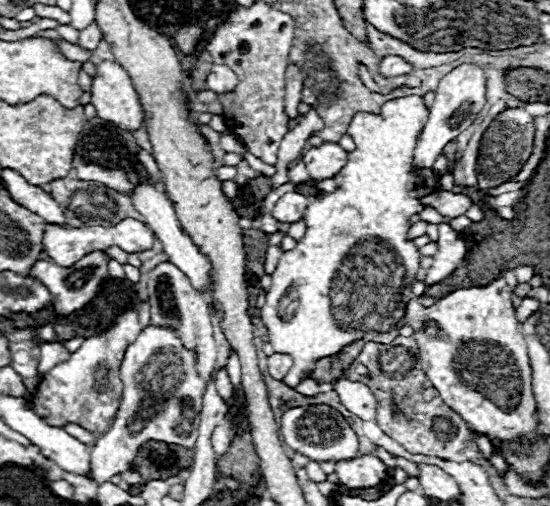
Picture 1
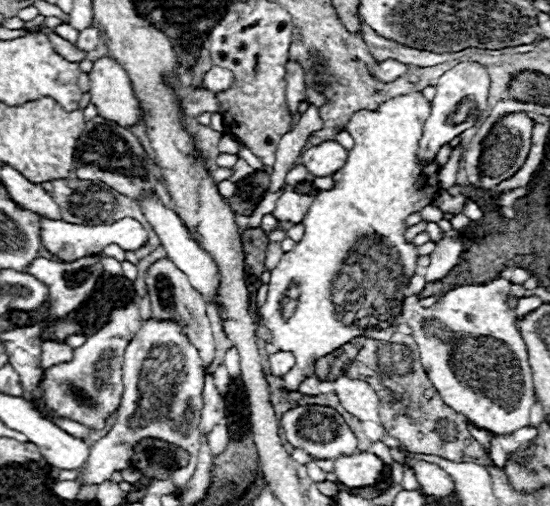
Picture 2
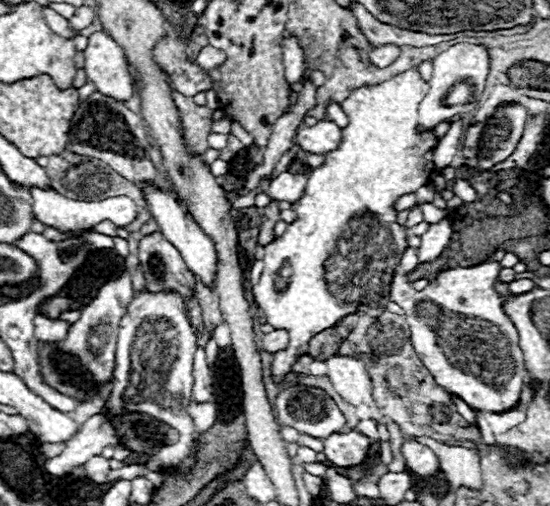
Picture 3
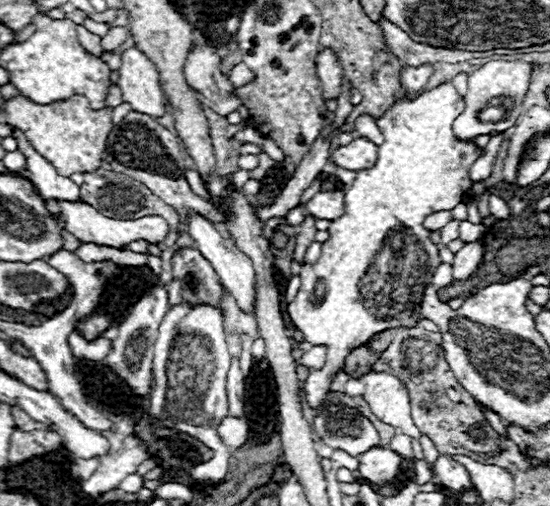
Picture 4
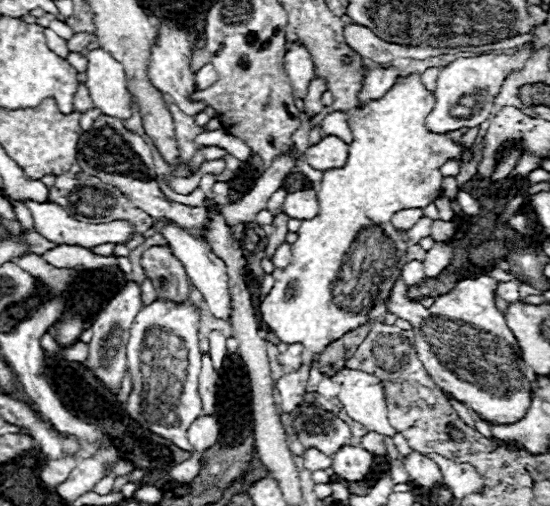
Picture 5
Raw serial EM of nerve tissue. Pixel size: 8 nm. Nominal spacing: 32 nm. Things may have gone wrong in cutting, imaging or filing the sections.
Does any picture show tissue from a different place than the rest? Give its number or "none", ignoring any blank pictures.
none

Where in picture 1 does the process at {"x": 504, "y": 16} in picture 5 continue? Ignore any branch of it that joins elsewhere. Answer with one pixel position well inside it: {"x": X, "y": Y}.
{"x": 438, "y": 15}

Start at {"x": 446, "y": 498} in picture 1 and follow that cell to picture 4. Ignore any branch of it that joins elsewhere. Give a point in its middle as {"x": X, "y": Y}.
{"x": 452, "y": 475}

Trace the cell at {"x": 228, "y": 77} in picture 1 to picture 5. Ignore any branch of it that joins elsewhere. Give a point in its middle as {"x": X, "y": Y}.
{"x": 207, "y": 77}

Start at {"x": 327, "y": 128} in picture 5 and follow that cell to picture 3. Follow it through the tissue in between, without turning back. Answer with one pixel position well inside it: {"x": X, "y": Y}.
{"x": 336, "y": 115}

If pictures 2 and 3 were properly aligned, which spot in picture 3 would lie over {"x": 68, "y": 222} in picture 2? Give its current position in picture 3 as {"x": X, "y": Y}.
{"x": 62, "y": 199}

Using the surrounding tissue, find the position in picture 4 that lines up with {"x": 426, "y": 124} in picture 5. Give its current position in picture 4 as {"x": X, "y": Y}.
{"x": 457, "y": 125}

